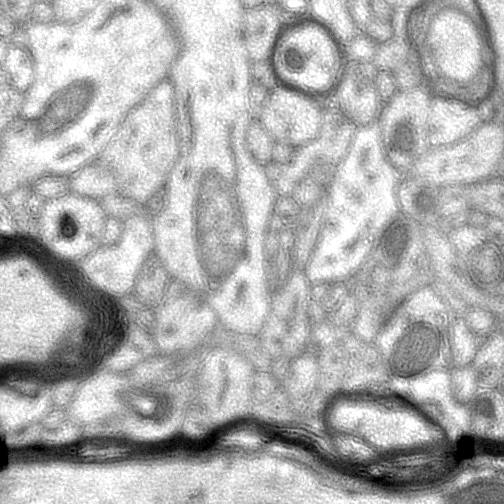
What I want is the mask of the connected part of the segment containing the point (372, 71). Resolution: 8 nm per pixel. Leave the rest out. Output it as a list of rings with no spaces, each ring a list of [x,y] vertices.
[[[351,61],[337,91],[340,110],[356,127],[367,126],[378,108],[378,68],[372,61]]]

